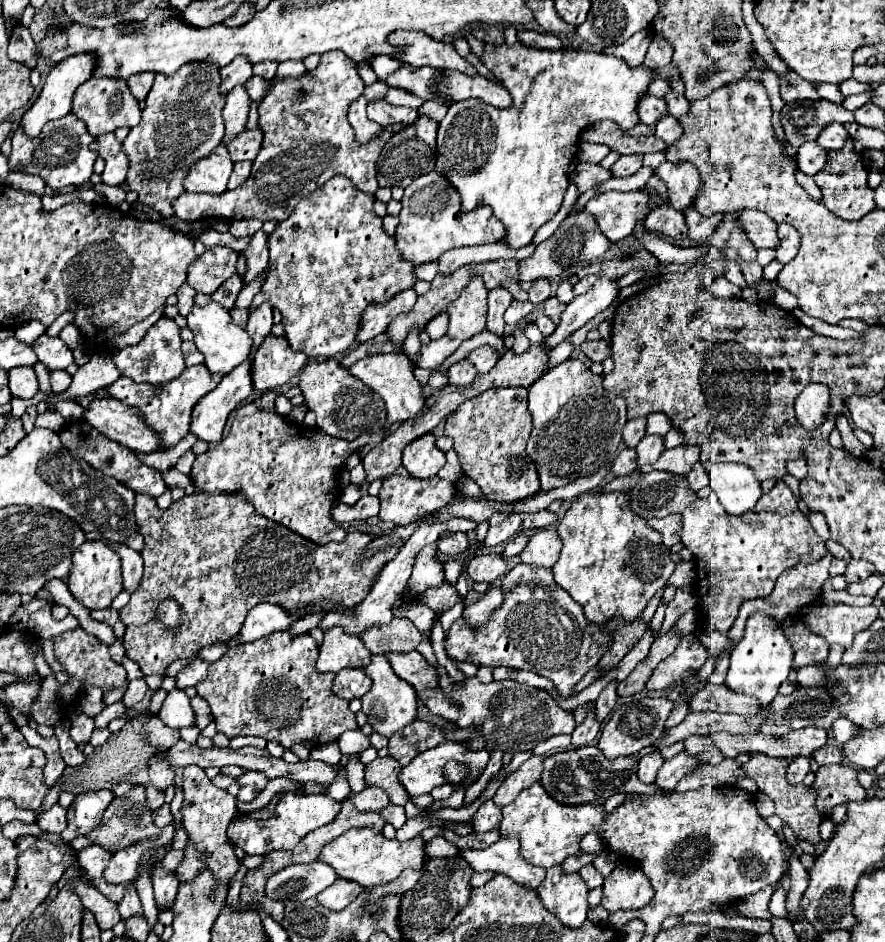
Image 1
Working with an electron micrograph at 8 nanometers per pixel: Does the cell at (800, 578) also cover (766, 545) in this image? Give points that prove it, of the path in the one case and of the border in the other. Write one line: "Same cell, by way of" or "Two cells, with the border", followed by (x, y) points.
Two cells, with the border (745, 601), (767, 598), (774, 591), (777, 579), (783, 573), (788, 572), (790, 568), (796, 567), (799, 563), (811, 564), (817, 562), (829, 553)

